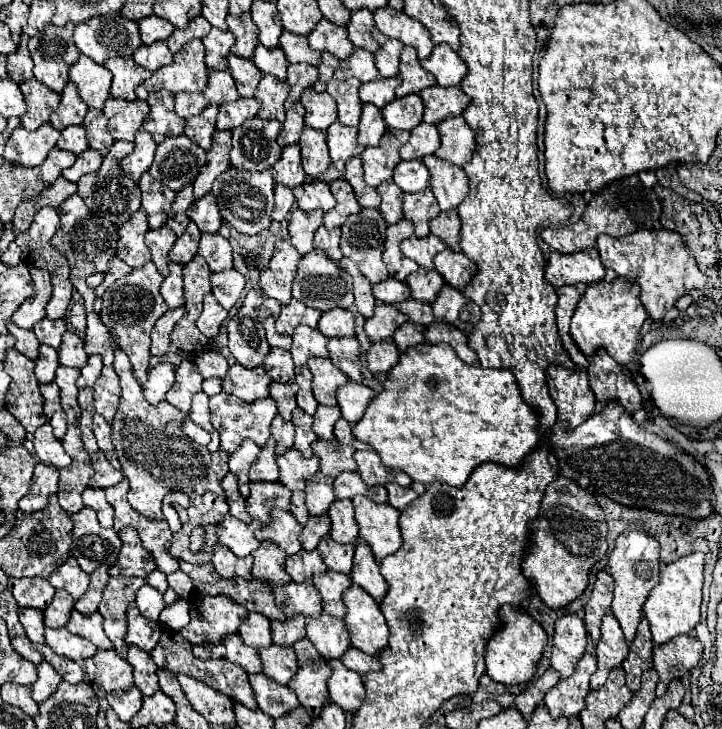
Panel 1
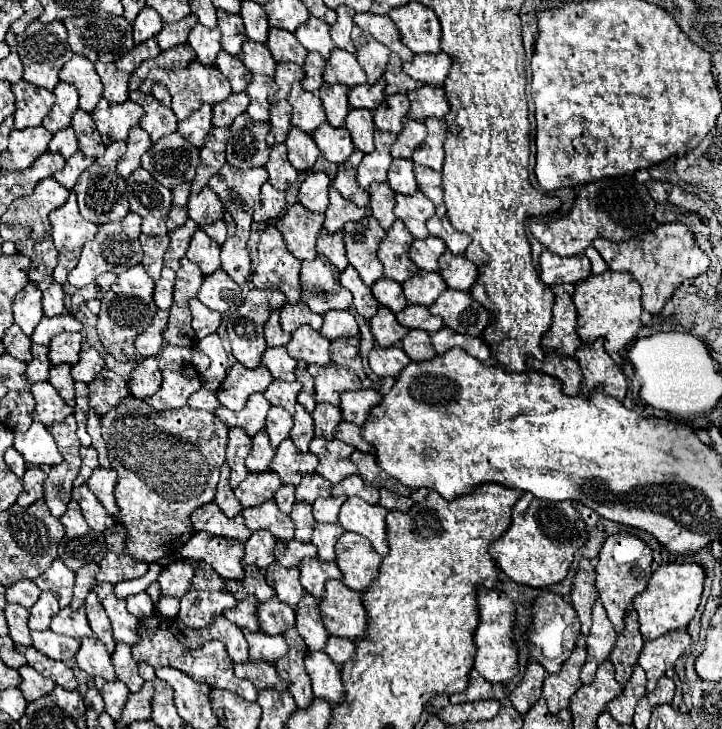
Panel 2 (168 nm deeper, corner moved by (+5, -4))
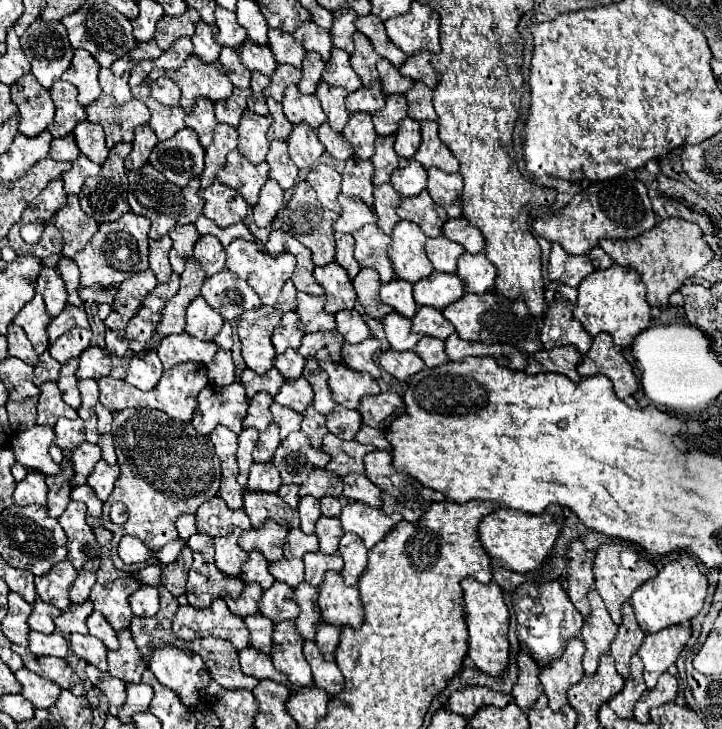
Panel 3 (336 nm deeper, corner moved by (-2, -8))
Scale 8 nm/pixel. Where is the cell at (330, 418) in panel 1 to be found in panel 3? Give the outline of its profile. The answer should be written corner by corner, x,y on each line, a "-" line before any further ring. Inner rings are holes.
336,406
330,414
326,414
326,426
332,434
340,436
342,440
352,440
358,428
362,426
362,416
358,410

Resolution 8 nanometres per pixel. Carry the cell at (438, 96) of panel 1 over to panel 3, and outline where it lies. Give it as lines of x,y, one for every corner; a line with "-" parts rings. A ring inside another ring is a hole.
416,82
412,90
406,92
406,100
408,100
408,116
412,120
438,120
434,106
432,106
432,94
434,90
428,88
426,84

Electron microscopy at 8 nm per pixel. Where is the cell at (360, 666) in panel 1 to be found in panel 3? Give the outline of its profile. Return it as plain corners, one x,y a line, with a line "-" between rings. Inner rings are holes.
322,622
322,624
318,624
316,632
318,632
316,634
316,644
318,644
320,652
322,654
334,654
336,646
340,642
340,630
330,626
330,624
326,624
326,622

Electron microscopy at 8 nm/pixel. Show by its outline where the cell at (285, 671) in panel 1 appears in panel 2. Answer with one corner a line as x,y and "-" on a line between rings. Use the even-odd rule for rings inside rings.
243,630
247,642
249,642
249,656
251,660
269,660
271,664
277,662
277,658
285,656
287,652
287,644
283,640
283,636
269,636
265,632
251,632
251,630

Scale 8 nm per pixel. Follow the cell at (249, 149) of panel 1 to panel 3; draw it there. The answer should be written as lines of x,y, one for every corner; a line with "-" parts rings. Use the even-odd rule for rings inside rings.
250,110
242,114
242,120
238,124
238,152
252,164
260,164
266,160
270,148
266,132
270,126
272,116
258,116

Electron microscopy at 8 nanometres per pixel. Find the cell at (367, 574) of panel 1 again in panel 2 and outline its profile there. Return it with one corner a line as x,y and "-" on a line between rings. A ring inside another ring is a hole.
345,532
335,544
335,552
337,566
343,572
343,584
357,592
365,590
375,578
381,562
377,552
369,546
369,540
353,532

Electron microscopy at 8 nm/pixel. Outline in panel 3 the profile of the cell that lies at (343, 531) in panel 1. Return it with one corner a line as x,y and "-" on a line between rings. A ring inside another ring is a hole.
324,496
320,500
320,508
322,508
322,516
340,516
342,508
344,508
346,500
344,498
334,498
334,496

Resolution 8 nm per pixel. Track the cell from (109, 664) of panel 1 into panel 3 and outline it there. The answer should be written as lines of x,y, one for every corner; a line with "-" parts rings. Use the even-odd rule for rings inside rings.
70,634
70,646
72,646
72,652
86,660
88,664
96,666
100,672
108,672
108,664
106,664
106,646
94,638
94,636
84,636
84,634

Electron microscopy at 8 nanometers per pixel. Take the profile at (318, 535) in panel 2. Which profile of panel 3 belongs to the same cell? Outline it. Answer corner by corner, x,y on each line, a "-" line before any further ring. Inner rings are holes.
320,516
318,522
316,522
316,536
320,540
320,552
336,554
338,552
338,542
344,536
340,520
338,518

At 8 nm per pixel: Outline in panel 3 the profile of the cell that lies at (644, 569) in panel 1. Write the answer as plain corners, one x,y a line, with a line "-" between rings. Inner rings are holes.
612,542
612,544
604,544
596,556
594,556
594,580
596,580
596,590
600,592
614,624
620,624
620,608
624,602
630,600
632,592
638,590
640,586
644,586
654,574
656,574
656,566
652,562
648,562
636,548
632,548
630,544
618,544
618,542

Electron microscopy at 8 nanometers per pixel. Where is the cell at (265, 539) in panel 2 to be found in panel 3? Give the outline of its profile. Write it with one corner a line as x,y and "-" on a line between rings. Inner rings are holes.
266,520
264,528
258,528
258,530
250,530
250,532
244,532
240,536
240,548
244,548
246,552
252,552
252,550
260,550
264,554
264,558
268,562
276,562
282,556
282,544
288,536
288,530
278,526
274,520

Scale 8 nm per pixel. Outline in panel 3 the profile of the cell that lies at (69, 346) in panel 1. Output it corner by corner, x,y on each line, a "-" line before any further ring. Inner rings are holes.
72,328
72,330
66,332
64,336
60,336
58,340
50,342
48,350
50,350
50,354
52,354
60,364
66,364
68,360
78,358
78,356
90,346
90,336
92,336
90,330

